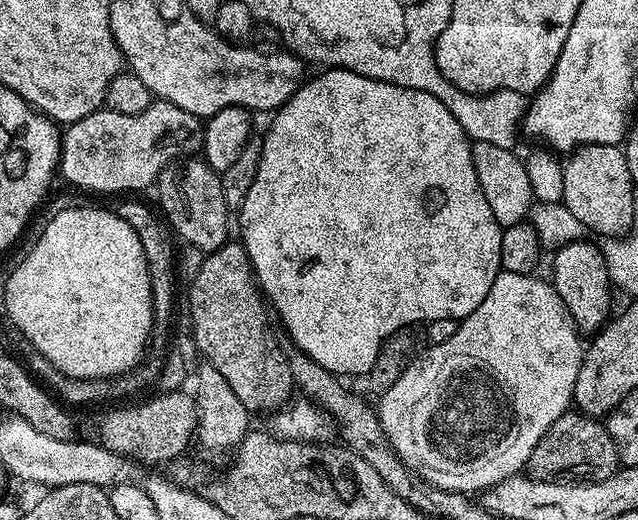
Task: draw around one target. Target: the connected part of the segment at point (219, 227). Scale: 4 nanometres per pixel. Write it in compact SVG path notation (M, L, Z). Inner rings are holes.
M189 157L186 158L180 165L182 165L179 169L175 170L176 166L174 164L169 164L164 166L164 169L159 176L158 180L155 184L155 192L157 191L159 195L159 205L158 208L164 217L164 220L168 223L170 230L178 237L178 235L182 238L181 241L184 244L189 244L197 247L201 250L205 255L211 254L215 252L215 250L219 250L224 244L229 241L229 216L231 216L231 210L229 209L228 205L225 203L225 195L222 194L222 186L221 186L221 177L222 174L216 172L215 169L209 168L206 161L199 157Z

